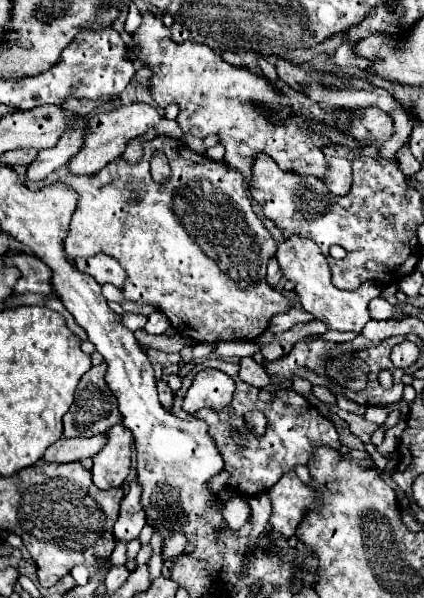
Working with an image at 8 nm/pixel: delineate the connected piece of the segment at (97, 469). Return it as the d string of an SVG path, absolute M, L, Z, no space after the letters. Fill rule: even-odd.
M114 425L108 435L106 447L92 457L92 481L98 489L120 489L130 473L132 433L124 425Z

